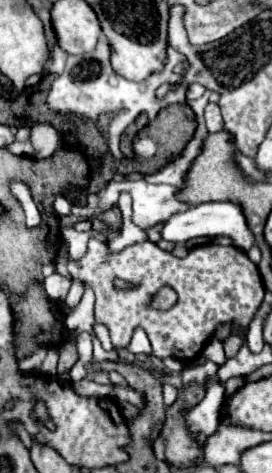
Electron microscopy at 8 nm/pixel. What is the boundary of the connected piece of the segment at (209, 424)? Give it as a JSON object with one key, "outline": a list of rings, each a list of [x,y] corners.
{"outline":[[[210,376],[206,382],[204,400],[186,416],[190,434],[198,442],[204,442],[204,438],[208,438],[218,428],[218,424],[226,412],[224,392],[226,392],[224,382],[220,382],[216,376]]]}

